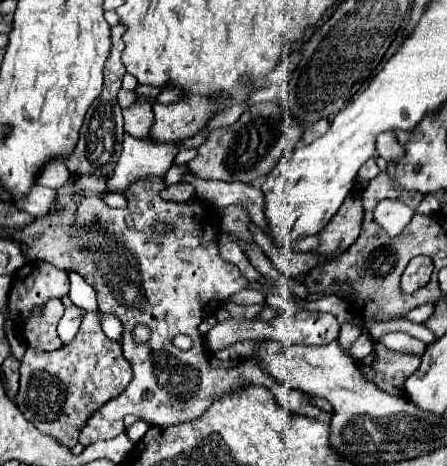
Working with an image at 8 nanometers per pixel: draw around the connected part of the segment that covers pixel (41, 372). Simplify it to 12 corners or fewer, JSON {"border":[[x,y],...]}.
{"border":[[100,316],[28,348],[16,404],[64,446],[132,380]]}

